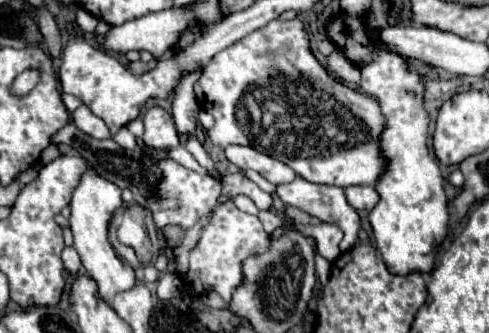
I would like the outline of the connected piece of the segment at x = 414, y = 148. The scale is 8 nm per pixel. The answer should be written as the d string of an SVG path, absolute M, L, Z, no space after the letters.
M340 12L328 22L326 32L332 44L360 68L360 92L376 98L386 118L384 132L380 134L380 152L386 160L386 170L374 186L380 202L368 214L376 246L392 274L408 274L412 270L426 274L434 268L436 248L448 232L448 200L442 172L426 144L430 114L424 108L424 80L418 72L408 70L408 62L402 56L376 46L360 16Z

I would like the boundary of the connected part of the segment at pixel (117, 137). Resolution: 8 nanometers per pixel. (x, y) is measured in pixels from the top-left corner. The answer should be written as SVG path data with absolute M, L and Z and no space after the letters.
M124 126L118 134L114 134L112 136L112 140L114 142L118 142L122 148L126 148L126 150L134 150L134 152L138 152L138 154L142 154L142 148L138 146L138 142L136 142L136 138L128 132L128 128Z

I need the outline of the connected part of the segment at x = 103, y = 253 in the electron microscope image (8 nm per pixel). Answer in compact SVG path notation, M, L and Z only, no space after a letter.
M88 166L86 172L80 176L80 184L76 186L70 202L72 208L70 228L74 234L74 248L82 258L82 266L98 282L98 294L104 300L112 300L114 294L130 290L136 284L134 270L116 256L114 248L108 242L108 220L112 218L114 210L120 206L122 206L122 190L110 180L96 174L92 166Z

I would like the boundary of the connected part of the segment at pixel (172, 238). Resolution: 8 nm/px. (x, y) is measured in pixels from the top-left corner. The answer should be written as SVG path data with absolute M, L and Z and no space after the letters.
M168 226L168 228L164 228L162 232L164 232L164 236L168 238L168 244L170 244L170 246L180 246L182 236L184 236L184 230L180 230L180 228L176 228L176 226Z

